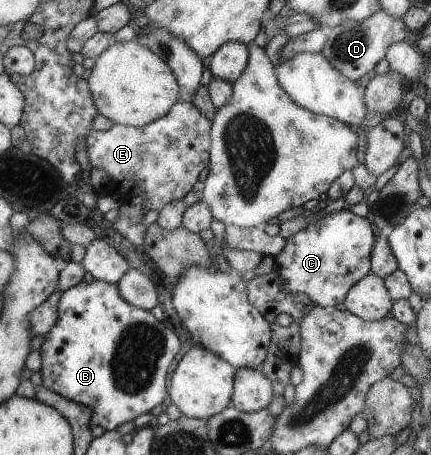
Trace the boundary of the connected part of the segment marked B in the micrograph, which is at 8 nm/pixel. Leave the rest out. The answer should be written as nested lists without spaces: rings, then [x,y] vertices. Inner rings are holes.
[[[94,279],[92,282],[82,280],[78,285],[64,291],[58,302],[58,320],[53,325],[53,328],[43,336],[44,340],[40,348],[42,356],[42,367],[40,370],[42,374],[42,387],[46,387],[67,400],[76,402],[78,405],[91,409],[90,429],[94,438],[101,436],[104,432],[116,429],[127,421],[133,421],[143,413],[150,412],[155,406],[158,406],[165,400],[168,392],[167,374],[169,374],[169,366],[175,360],[175,356],[177,356],[177,352],[181,347],[180,340],[166,321],[160,322],[150,311],[129,304],[120,295],[118,286],[115,283],[107,283],[97,279]]]

